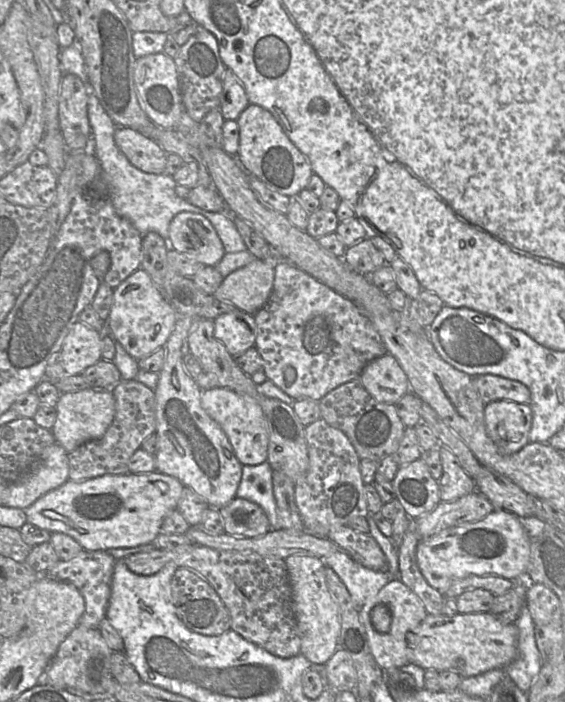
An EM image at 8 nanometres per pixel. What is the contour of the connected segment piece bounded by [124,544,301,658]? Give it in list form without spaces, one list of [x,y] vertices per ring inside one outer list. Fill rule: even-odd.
[[[188,544],[171,550],[153,549],[149,552],[138,552],[126,556],[124,561],[128,569],[138,575],[153,575],[168,562],[193,570],[203,577],[221,598],[230,613],[232,630],[280,658],[291,658],[301,653],[301,638],[292,611],[290,579],[284,559],[262,556],[255,552],[217,550]]]

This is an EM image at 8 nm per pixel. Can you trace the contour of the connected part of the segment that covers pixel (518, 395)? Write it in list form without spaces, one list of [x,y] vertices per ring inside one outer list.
[[[480,375],[474,376],[472,382],[485,405],[498,400],[529,404],[531,399],[528,387],[516,380],[497,375]]]

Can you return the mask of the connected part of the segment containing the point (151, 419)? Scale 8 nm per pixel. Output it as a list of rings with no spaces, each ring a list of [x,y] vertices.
[[[121,380],[111,389],[115,398],[115,416],[105,432],[98,438],[87,441],[68,453],[69,479],[83,481],[103,475],[123,475],[129,473],[129,460],[133,453],[141,448],[142,442],[156,431],[155,395],[146,385],[134,380]]]

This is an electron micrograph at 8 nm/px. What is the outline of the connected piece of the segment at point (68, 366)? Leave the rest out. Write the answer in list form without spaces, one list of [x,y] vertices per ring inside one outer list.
[[[80,321],[70,328],[60,350],[67,375],[81,374],[102,358],[101,353],[102,335]]]

